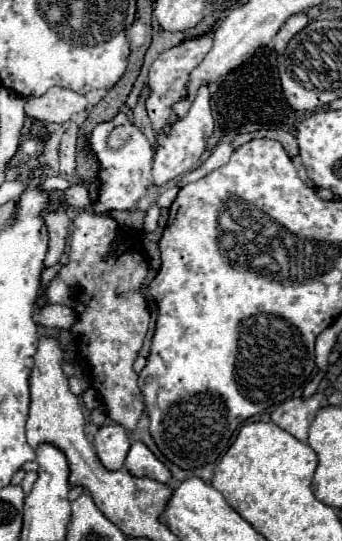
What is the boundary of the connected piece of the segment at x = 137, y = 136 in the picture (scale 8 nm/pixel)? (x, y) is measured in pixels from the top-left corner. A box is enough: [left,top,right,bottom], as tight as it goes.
[89,113,155,215]

